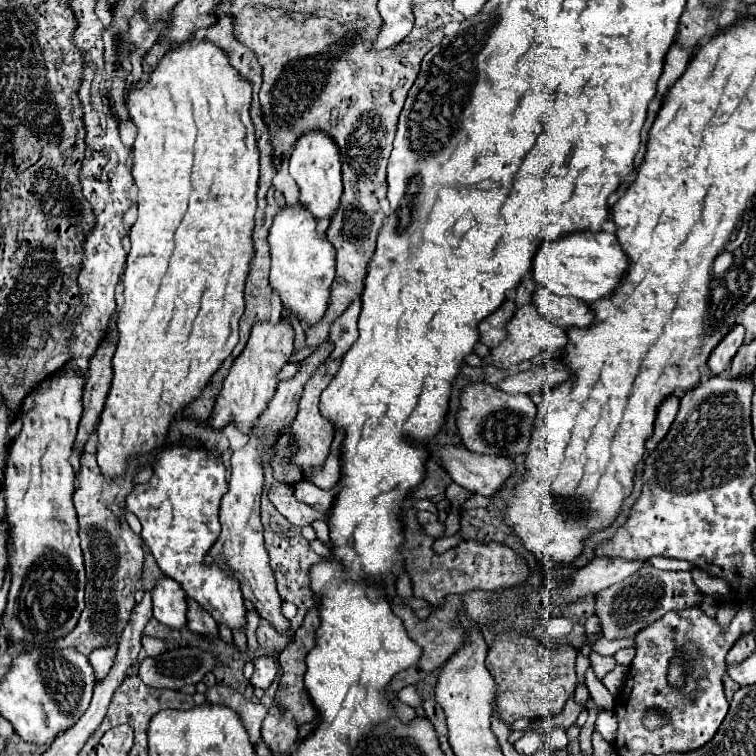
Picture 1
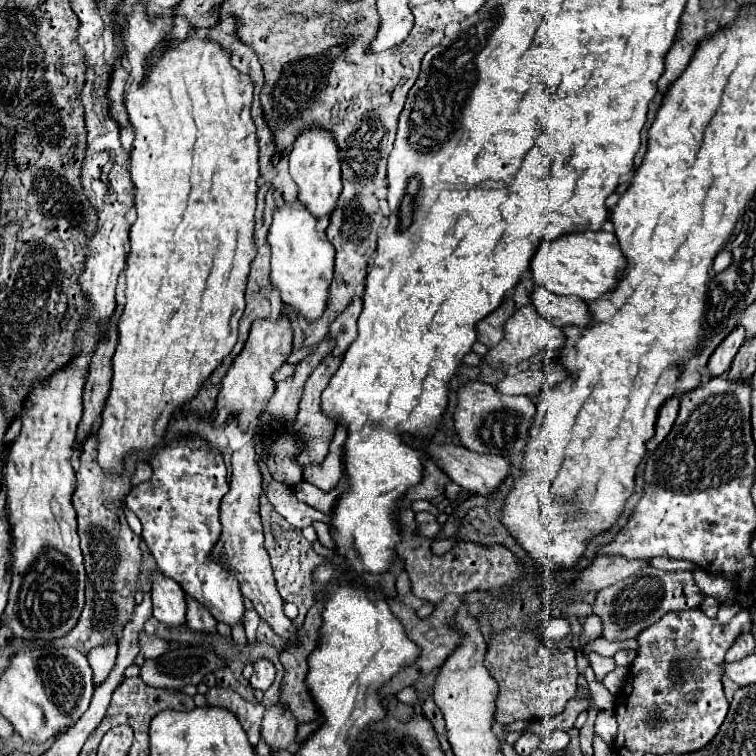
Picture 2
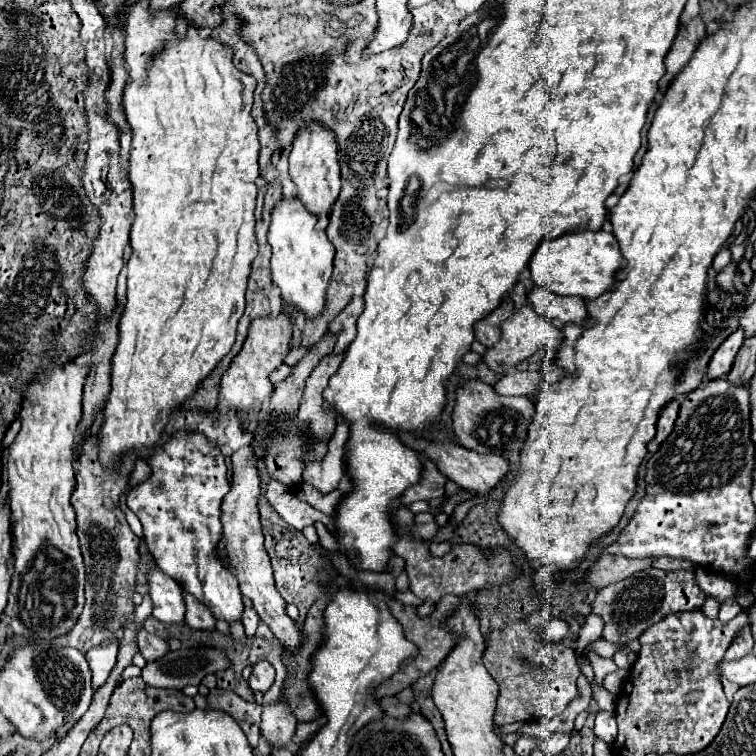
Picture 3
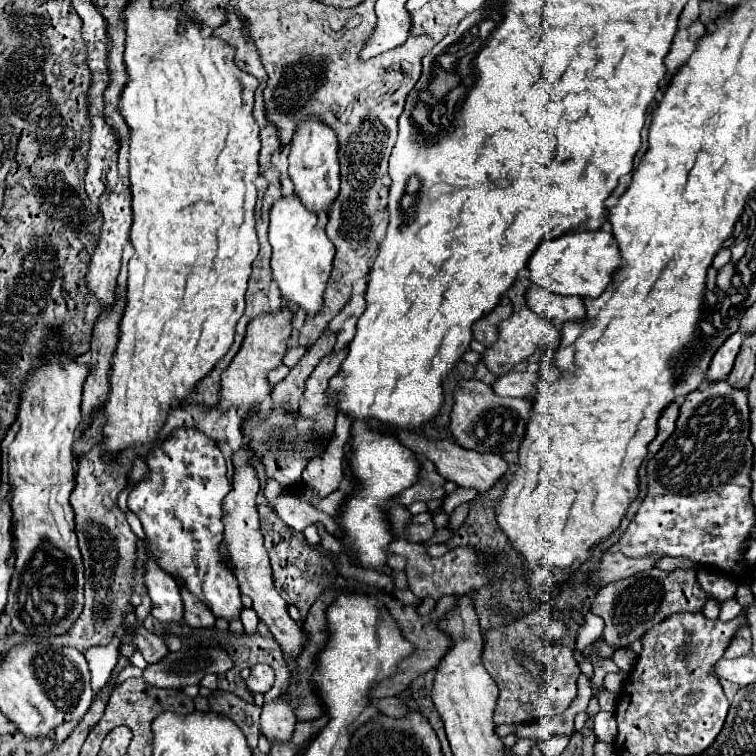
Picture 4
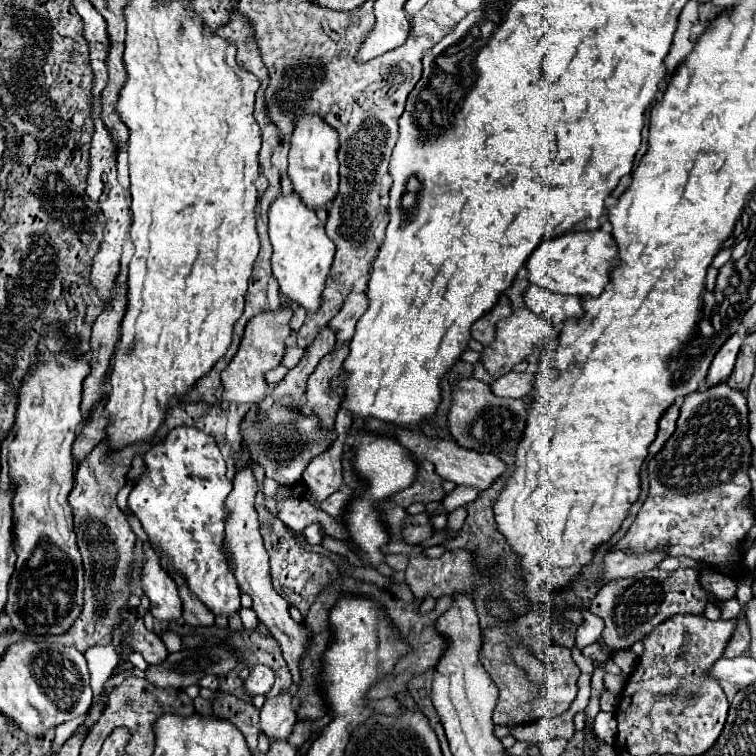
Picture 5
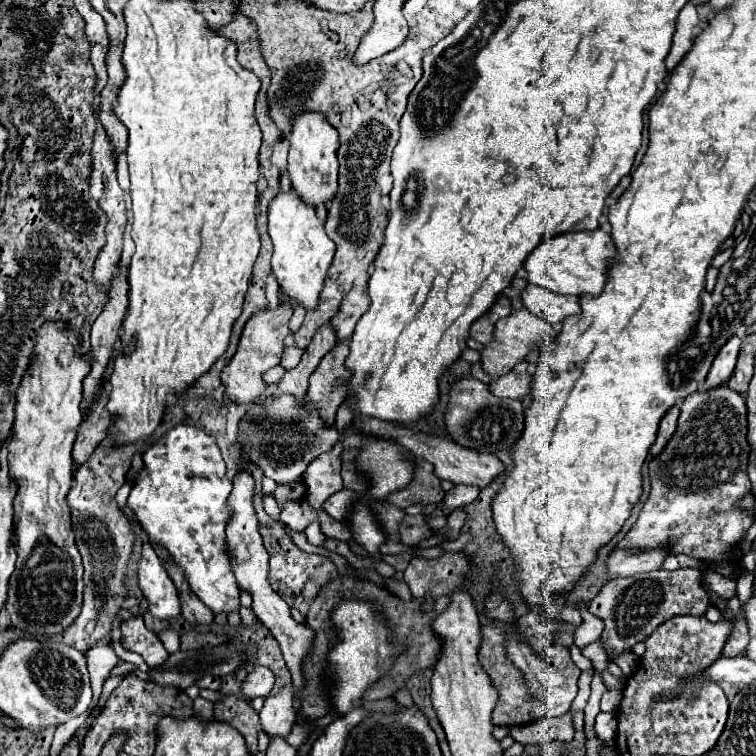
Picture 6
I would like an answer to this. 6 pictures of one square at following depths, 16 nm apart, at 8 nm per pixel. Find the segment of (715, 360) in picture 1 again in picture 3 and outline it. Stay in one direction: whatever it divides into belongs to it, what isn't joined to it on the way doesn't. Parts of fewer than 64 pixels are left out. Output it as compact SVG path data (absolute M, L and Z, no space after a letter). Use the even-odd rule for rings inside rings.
M736 330L734 334L730 334L720 344L720 348L714 352L714 356L710 360L710 366L708 366L708 380L724 378L730 372L732 362L734 362L736 354L738 354L738 348L742 346L742 340L744 340L744 332Z

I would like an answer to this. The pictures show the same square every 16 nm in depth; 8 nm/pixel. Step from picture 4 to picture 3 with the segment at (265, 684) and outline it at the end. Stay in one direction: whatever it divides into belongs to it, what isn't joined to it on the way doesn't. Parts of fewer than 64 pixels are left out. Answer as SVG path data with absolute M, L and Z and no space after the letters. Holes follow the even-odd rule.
M258 662L252 666L248 686L252 692L266 692L274 684L274 668L268 662Z

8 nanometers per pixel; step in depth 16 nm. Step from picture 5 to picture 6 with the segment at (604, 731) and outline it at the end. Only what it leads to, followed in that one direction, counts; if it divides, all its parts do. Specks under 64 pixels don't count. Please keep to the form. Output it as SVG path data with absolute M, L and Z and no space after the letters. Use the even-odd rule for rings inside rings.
M600 712L596 716L596 734L604 742L614 740L614 736L616 736L616 714L614 712L610 712L610 714Z

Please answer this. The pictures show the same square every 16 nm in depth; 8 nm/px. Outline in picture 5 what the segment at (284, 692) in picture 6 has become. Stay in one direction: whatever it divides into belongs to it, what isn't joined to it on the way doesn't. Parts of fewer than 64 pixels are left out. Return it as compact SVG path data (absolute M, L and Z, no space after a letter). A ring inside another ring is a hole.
M284 688L278 696L264 702L260 710L260 728L270 740L274 738L286 740L294 724L296 724L296 712L292 704L292 692L290 688Z

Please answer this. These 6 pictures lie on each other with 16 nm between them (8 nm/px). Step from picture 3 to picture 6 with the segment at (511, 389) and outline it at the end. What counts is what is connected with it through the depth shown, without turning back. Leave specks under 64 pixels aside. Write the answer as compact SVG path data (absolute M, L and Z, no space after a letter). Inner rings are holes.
M508 372L496 380L492 380L488 384L488 390L492 392L492 396L498 398L524 398L530 392L530 374L516 374L516 372Z

